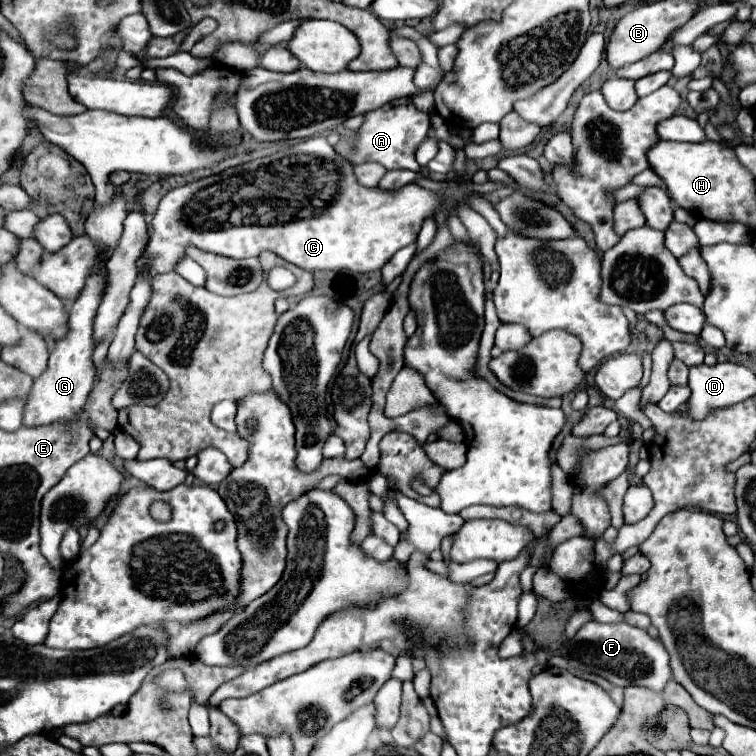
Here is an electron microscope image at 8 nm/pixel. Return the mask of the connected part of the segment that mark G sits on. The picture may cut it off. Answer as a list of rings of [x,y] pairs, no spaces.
[[[91,272],[91,276],[85,282],[83,292],[79,298],[73,302],[69,310],[69,320],[67,320],[67,334],[55,342],[55,348],[51,350],[47,370],[43,376],[39,376],[33,382],[33,388],[29,392],[29,402],[25,406],[25,426],[43,426],[51,424],[57,420],[73,418],[85,404],[85,398],[89,390],[93,388],[93,378],[95,378],[95,364],[93,364],[93,350],[95,350],[95,338],[93,338],[93,322],[95,322],[95,312],[101,304],[103,296],[103,276],[99,272]]]

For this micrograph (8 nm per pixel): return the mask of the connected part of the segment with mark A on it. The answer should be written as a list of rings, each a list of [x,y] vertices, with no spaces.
[[[399,98],[395,102],[385,104],[383,108],[371,110],[365,114],[365,122],[351,138],[343,138],[335,144],[335,152],[343,156],[349,164],[357,166],[363,162],[377,162],[387,170],[413,170],[419,172],[421,166],[415,160],[415,150],[425,140],[429,130],[429,114],[415,108],[411,98]]]

